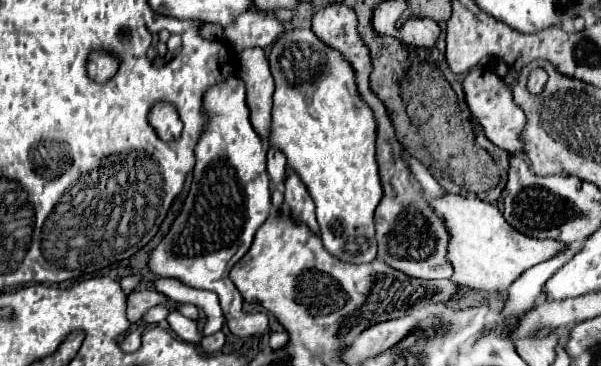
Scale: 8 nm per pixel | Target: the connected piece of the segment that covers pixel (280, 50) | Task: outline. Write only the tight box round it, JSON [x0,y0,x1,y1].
[268,27,380,263]

